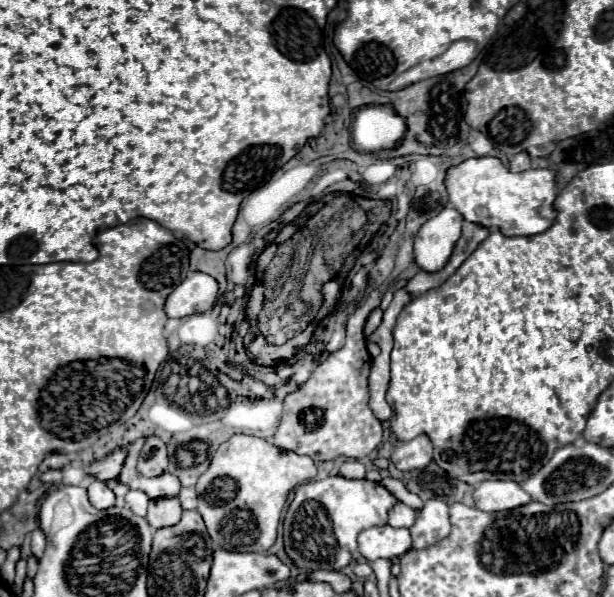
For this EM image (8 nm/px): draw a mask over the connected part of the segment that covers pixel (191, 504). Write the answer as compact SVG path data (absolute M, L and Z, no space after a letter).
M183 487L179 493L179 501L183 509L195 509L197 507L197 493L195 487Z

